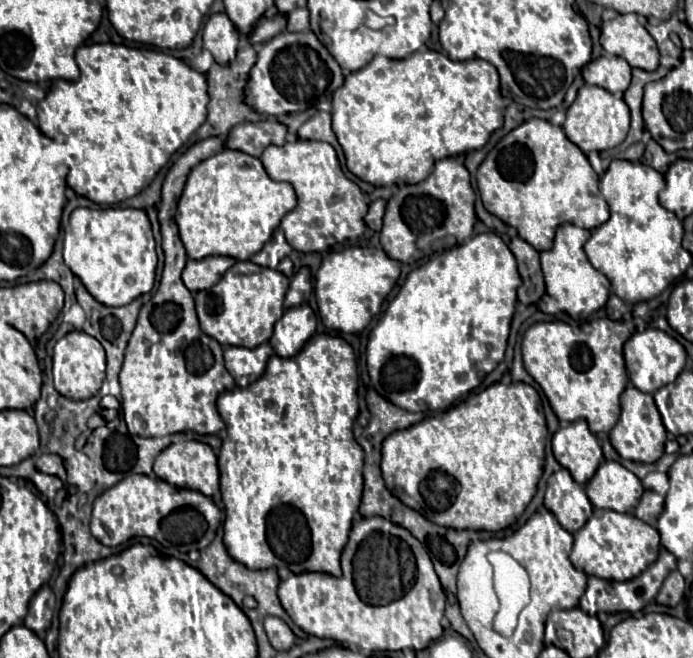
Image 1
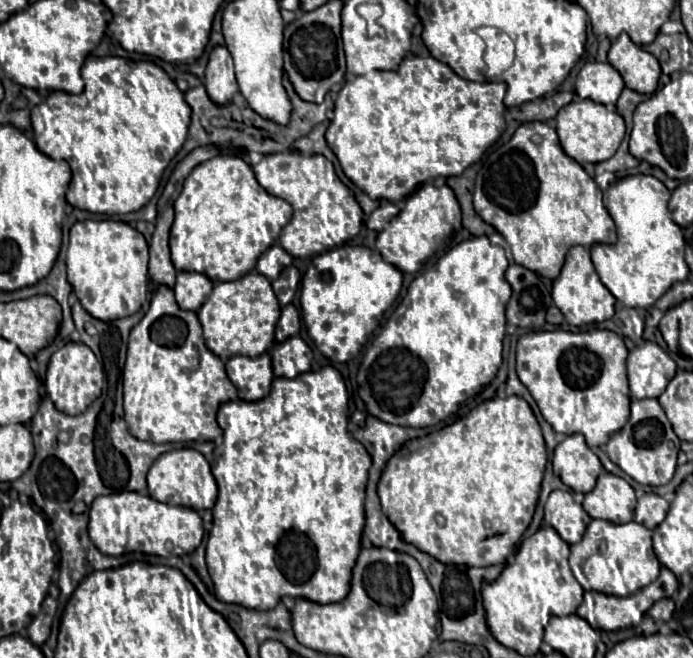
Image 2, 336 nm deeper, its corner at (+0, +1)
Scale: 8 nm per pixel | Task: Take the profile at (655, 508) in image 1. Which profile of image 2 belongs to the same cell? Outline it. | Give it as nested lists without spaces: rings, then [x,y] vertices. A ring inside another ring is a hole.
[[[653,492],[643,494],[635,508],[635,522],[653,530],[655,526],[659,526],[663,522],[667,510],[669,510],[669,502],[665,498],[661,498]]]

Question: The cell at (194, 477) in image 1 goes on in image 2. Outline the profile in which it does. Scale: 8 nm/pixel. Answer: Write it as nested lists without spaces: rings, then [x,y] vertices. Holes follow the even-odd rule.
[[[179,448],[161,454],[147,474],[147,486],[151,498],[159,502],[171,502],[177,506],[187,506],[193,510],[213,508],[217,498],[217,482],[211,474],[211,466],[205,456],[193,448]]]

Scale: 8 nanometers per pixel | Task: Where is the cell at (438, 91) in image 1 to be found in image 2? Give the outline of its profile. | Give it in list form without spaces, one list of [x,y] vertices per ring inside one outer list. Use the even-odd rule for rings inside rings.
[[[409,56],[401,62],[401,66],[395,70],[395,72],[385,72],[385,70],[371,70],[363,76],[355,76],[351,78],[343,88],[341,92],[337,94],[337,100],[335,100],[335,116],[327,128],[327,142],[331,146],[331,150],[335,152],[345,176],[355,184],[359,186],[365,194],[369,194],[373,200],[377,198],[385,198],[385,200],[391,200],[391,202],[399,202],[399,200],[405,200],[409,194],[413,194],[423,182],[427,180],[433,180],[437,176],[455,176],[455,174],[461,174],[467,166],[475,164],[483,152],[503,134],[505,130],[505,104],[503,99],[505,97],[505,84],[503,82],[469,82],[461,76],[457,76],[447,64],[435,60],[433,56],[429,58],[421,58],[421,56]]]

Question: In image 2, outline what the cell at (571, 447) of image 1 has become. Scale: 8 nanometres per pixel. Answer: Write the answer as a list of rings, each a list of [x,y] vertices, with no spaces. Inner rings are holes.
[[[571,434],[557,444],[553,454],[553,472],[573,492],[591,492],[602,470],[599,458],[585,444],[583,434]]]

